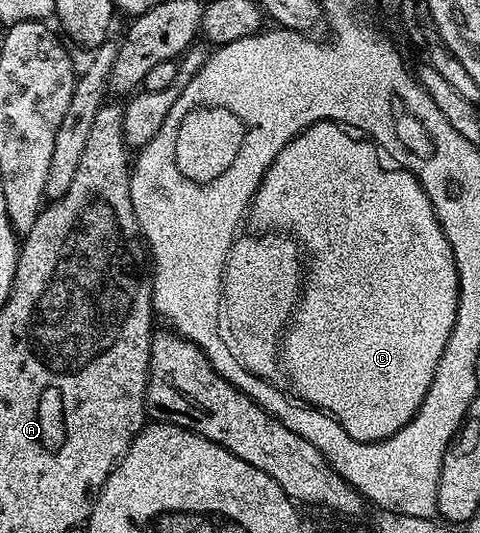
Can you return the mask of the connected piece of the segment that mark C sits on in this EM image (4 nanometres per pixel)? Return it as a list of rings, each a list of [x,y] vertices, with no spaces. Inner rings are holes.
[[[318,121],[316,124],[308,126],[308,128],[300,135],[296,135],[292,138],[284,147],[284,151],[280,151],[276,155],[276,159],[268,167],[268,171],[264,175],[260,187],[254,192],[254,199],[252,202],[252,217],[254,213],[255,219],[263,225],[261,227],[263,230],[285,231],[287,234],[293,235],[301,243],[301,246],[305,249],[308,257],[308,252],[310,252],[310,257],[314,260],[311,265],[309,262],[308,280],[305,282],[304,288],[301,290],[300,300],[284,330],[284,336],[280,341],[281,368],[284,370],[284,373],[286,369],[287,375],[290,376],[291,383],[294,384],[295,390],[293,389],[293,392],[297,394],[305,404],[312,405],[315,409],[322,409],[330,414],[330,416],[335,417],[340,423],[340,427],[344,427],[344,431],[348,431],[348,435],[352,435],[352,439],[356,439],[357,441],[383,441],[384,439],[388,439],[392,435],[396,435],[396,431],[403,429],[403,427],[414,418],[416,411],[422,406],[422,401],[426,397],[426,392],[432,383],[432,379],[436,375],[436,367],[440,363],[440,355],[444,355],[444,347],[448,343],[448,335],[452,335],[452,327],[456,323],[456,311],[458,310],[458,268],[454,262],[452,247],[448,243],[448,239],[440,227],[438,216],[434,214],[434,204],[428,199],[428,195],[423,191],[422,185],[416,180],[413,173],[401,167],[389,167],[390,169],[385,169],[385,167],[382,166],[381,160],[383,161],[383,158],[380,156],[379,150],[375,148],[369,140],[355,135],[349,128],[343,127],[333,121]],[[318,164],[322,169],[320,175],[312,175],[312,167]]]

